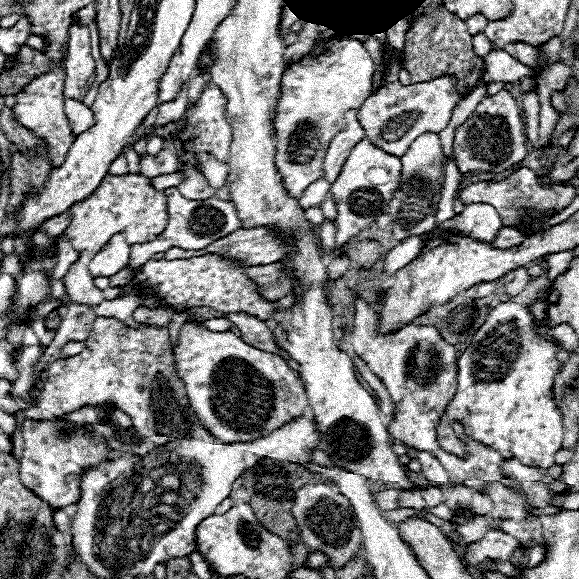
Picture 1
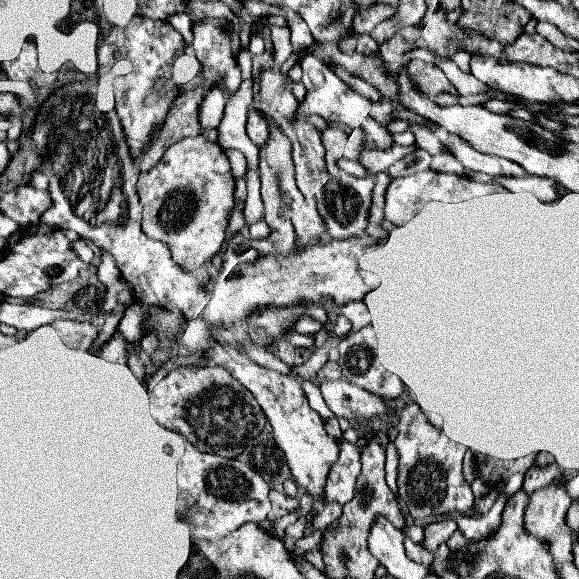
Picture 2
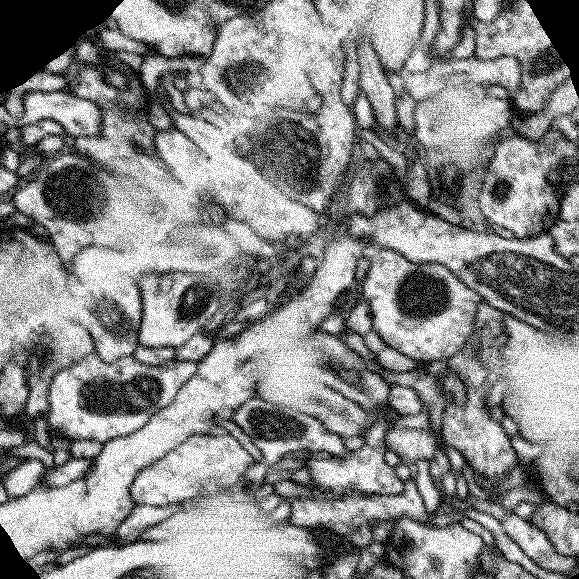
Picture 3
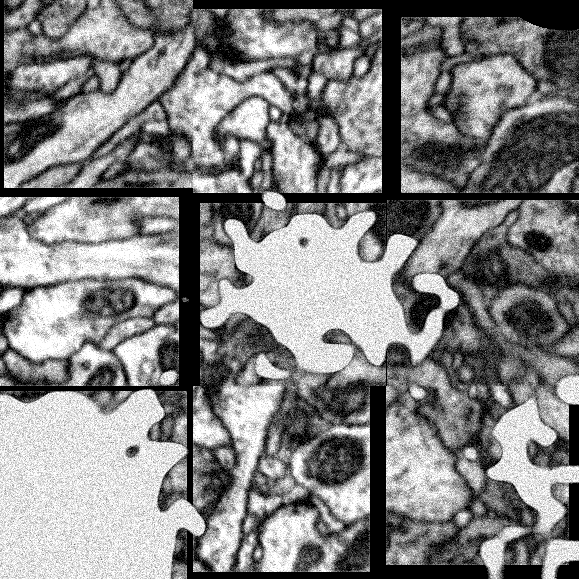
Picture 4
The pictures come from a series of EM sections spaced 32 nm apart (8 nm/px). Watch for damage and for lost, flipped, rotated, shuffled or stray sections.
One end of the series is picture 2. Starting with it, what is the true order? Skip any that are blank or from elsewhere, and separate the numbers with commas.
2, 3, 4, 1

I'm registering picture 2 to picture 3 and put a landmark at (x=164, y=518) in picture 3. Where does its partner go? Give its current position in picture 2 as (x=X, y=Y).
(x=504, y=178)

